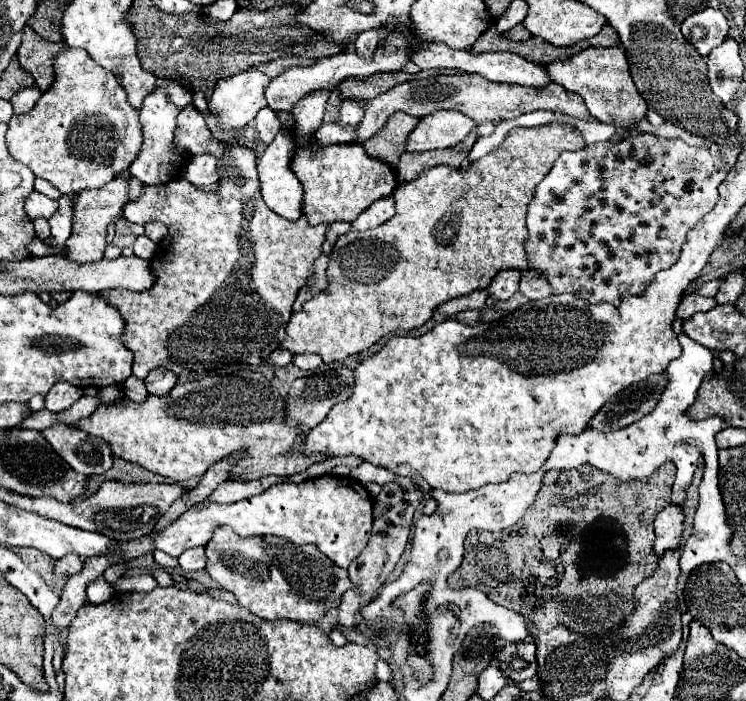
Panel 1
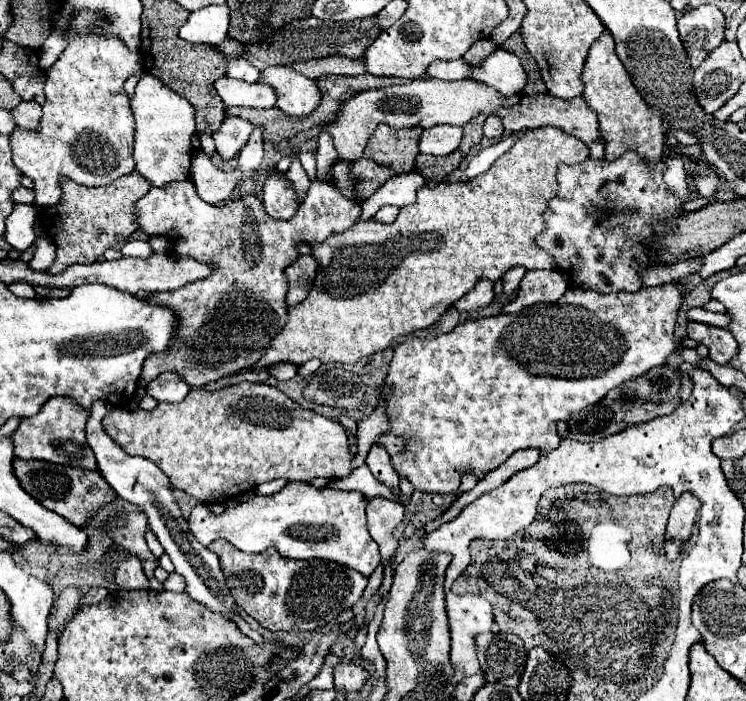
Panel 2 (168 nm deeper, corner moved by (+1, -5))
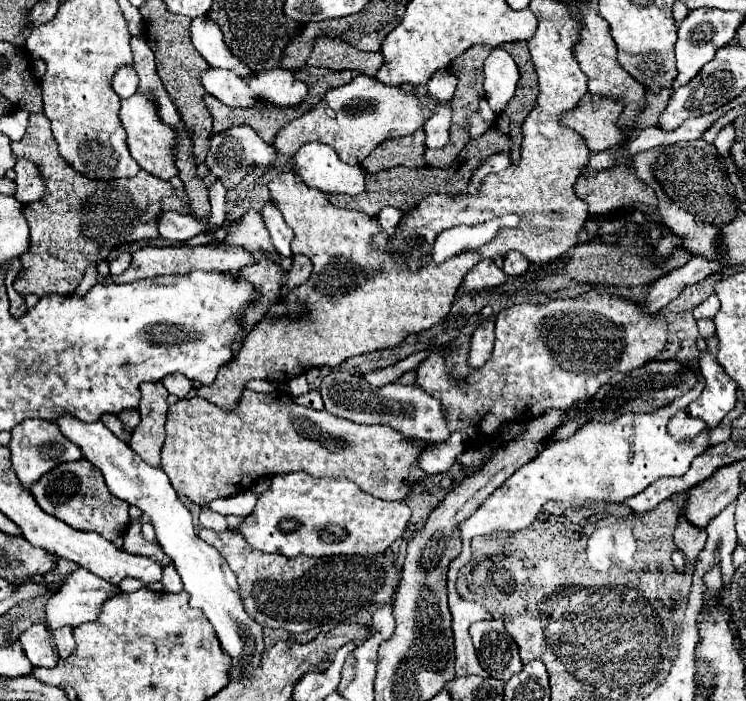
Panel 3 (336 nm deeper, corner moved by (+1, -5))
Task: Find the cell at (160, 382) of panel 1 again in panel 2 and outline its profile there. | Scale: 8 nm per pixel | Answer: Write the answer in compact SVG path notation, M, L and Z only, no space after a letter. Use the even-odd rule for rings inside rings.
M162 373L154 381L150 381L146 387L138 387L134 396L137 403L145 396L154 397L156 401L166 403L180 403L188 395L190 387L182 383L182 379L176 377L176 373Z

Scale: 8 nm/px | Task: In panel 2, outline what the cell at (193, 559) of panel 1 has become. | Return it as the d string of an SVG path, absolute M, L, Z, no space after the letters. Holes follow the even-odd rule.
M94 401L90 409L90 419L86 425L86 441L94 449L96 461L98 461L98 471L102 477L108 481L108 485L126 501L140 505L140 509L148 515L148 525L154 531L156 539L162 543L164 551L170 555L176 573L180 573L186 579L188 595L194 601L202 601L208 609L214 609L218 613L224 613L230 619L230 613L234 611L234 599L230 597L226 589L226 579L222 575L218 557L200 545L196 537L188 531L186 519L182 517L170 489L170 481L164 477L164 473L148 459L144 457L132 457L124 453L118 443L114 443L102 429L102 419L106 413L110 413L114 407L108 405L106 401Z

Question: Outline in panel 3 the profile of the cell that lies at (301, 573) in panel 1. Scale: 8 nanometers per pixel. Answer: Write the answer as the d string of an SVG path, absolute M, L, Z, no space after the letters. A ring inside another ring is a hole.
M200 529L198 535L208 545L216 547L236 573L244 609L262 627L304 633L314 627L342 623L362 607L388 603L400 583L400 569L396 567L396 557L390 551L320 559L306 555L284 557L280 553L268 555L252 549L246 539L232 529L226 529L224 533Z

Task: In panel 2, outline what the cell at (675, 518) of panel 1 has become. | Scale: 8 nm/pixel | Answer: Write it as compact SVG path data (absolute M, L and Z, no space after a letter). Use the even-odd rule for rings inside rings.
M682 493L670 511L670 519L666 525L666 539L688 541L692 535L692 525L698 509L700 501L692 493Z

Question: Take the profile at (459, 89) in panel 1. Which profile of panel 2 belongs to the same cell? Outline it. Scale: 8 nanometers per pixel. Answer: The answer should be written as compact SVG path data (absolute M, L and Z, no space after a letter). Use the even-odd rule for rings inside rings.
M414 79L410 83L392 85L386 89L370 89L364 93L358 93L340 111L340 117L326 125L324 129L332 133L334 145L340 159L356 161L364 155L364 147L374 133L374 129L380 123L388 123L394 129L406 129L406 127L434 127L438 123L452 123L452 125L466 125L478 115L498 115L504 123L506 133L518 133L524 129L538 129L544 125L558 127L584 143L590 143L594 139L600 139L598 133L598 119L596 113L590 111L590 107L584 103L582 97L572 99L560 99L550 93L538 93L538 95L512 95L504 97L496 89L482 85L472 79L462 81L442 81L442 79Z

